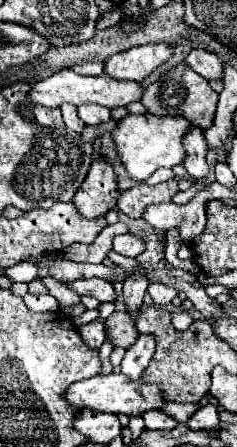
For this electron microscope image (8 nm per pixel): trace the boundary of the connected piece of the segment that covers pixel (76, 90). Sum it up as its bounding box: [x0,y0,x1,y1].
[30,69,144,109]

